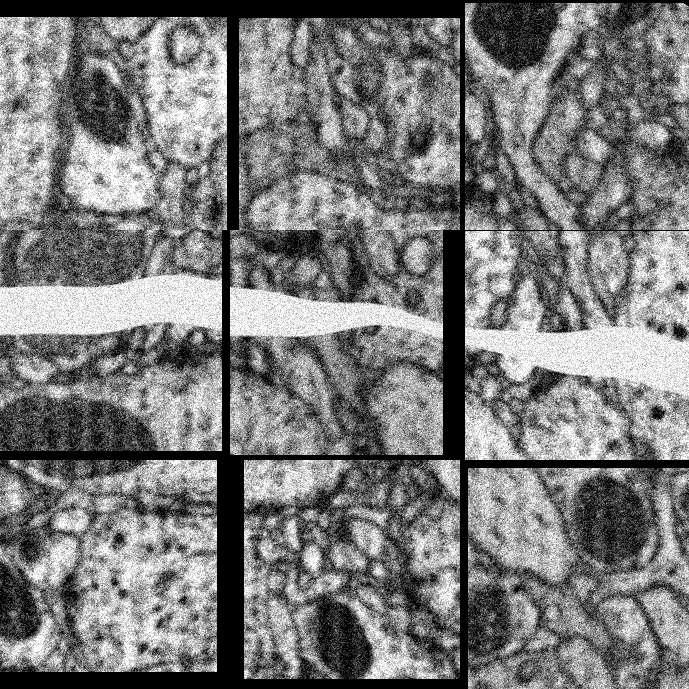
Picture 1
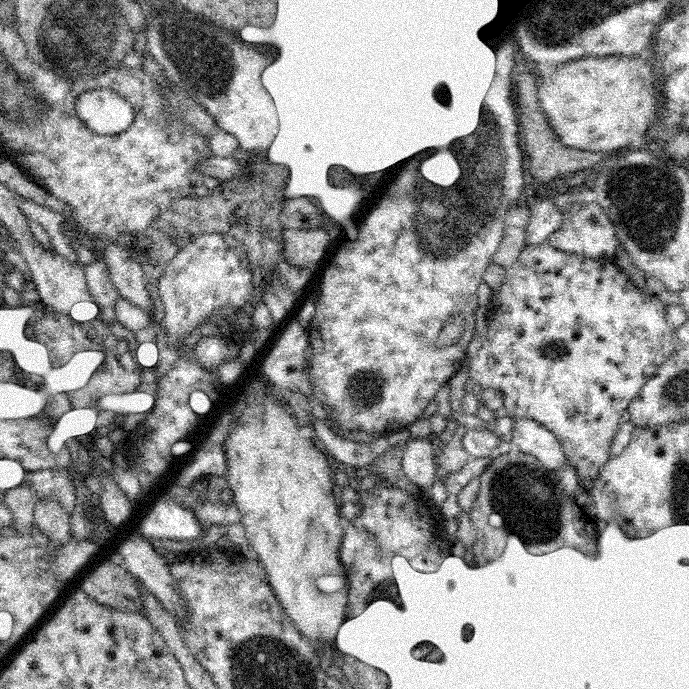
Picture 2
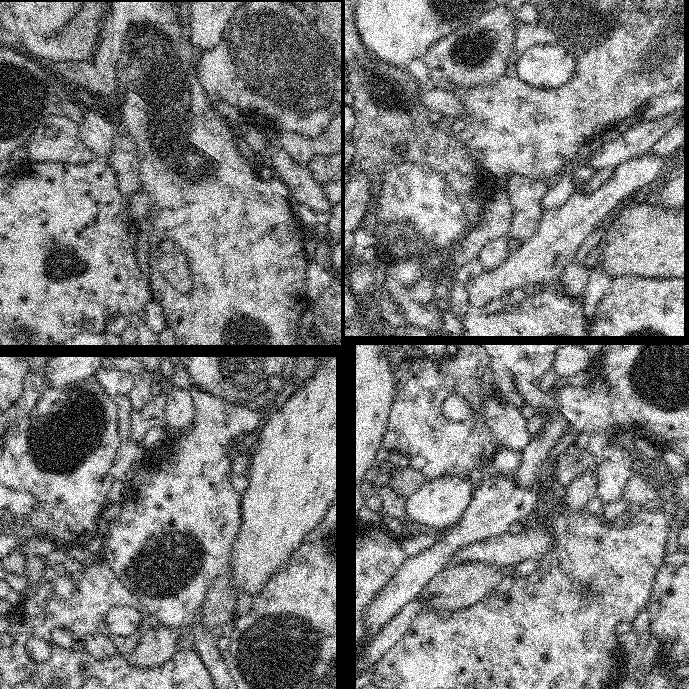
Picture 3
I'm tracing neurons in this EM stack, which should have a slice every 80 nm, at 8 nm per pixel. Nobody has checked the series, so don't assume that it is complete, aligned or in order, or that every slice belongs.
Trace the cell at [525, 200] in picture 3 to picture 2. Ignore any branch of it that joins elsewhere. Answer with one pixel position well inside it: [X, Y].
[97, 278]

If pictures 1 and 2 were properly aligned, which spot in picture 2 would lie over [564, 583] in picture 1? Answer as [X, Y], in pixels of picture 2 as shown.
[348, 669]

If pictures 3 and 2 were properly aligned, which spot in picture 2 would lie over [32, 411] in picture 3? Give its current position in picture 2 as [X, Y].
[563, 489]

